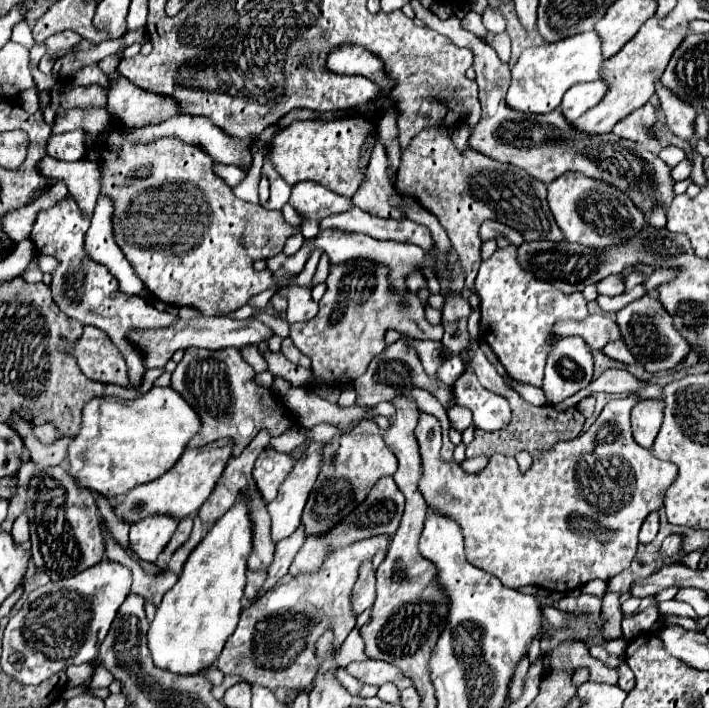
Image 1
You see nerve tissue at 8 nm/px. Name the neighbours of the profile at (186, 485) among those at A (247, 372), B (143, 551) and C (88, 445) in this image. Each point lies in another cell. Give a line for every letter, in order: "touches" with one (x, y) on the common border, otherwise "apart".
A: touches (216, 440)
B: touches (156, 514)
C: touches (155, 479)

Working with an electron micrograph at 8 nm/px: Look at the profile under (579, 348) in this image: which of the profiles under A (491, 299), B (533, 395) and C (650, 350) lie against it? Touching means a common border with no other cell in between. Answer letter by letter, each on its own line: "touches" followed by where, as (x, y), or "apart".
A: touches (545, 364)
B: touches (544, 394)
C: apart

